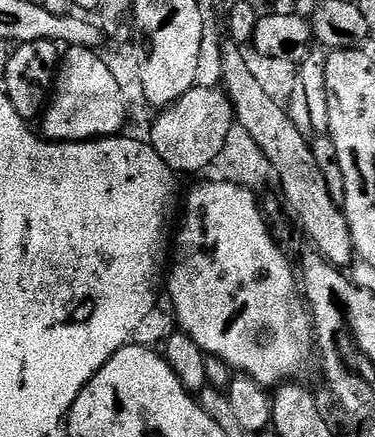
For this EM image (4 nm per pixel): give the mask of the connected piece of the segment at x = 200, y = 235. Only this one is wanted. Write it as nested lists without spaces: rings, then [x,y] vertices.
[[[220,179],[220,181],[209,181],[206,185],[197,185],[185,197],[185,214],[181,217],[181,226],[177,229],[177,238],[173,241],[173,266],[169,269],[169,297],[173,300],[171,312],[179,326],[180,332],[188,335],[198,345],[202,353],[217,357],[229,366],[230,370],[247,376],[262,387],[280,387],[286,384],[287,379],[293,379],[301,369],[305,357],[301,354],[301,345],[297,342],[297,325],[293,322],[293,292],[298,292],[299,285],[293,282],[293,269],[289,266],[287,258],[281,254],[279,246],[273,242],[269,229],[265,226],[265,217],[257,206],[258,194],[254,190],[246,189],[241,185]]]

